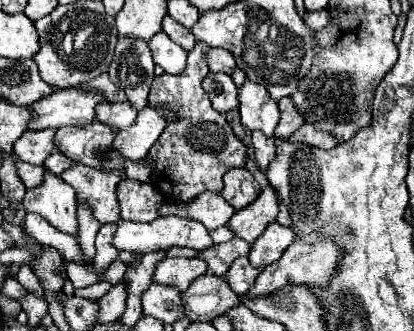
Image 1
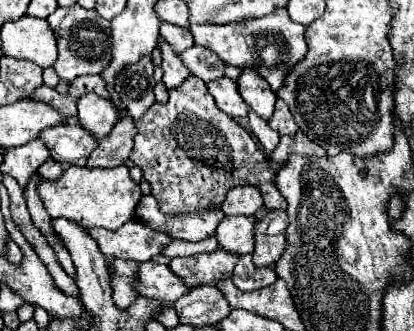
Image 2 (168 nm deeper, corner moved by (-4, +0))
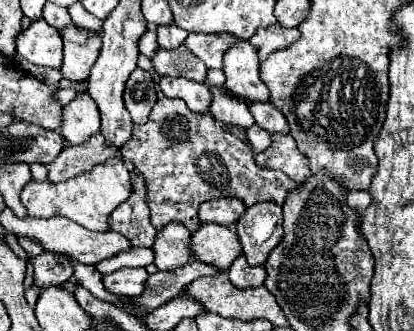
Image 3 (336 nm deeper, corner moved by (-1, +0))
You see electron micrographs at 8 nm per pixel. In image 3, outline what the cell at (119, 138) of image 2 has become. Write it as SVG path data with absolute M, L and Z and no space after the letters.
M96 133L82 145L64 147L64 151L60 151L60 155L48 165L48 181L68 181L80 173L90 171L94 165L104 163L110 157L116 157L116 153L118 151L114 147L108 147L104 143L104 137Z

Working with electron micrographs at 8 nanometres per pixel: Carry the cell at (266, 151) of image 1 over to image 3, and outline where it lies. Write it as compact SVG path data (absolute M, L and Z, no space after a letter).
M252 125L248 131L246 131L246 137L248 137L248 143L252 147L254 153L260 153L264 151L268 145L270 145L270 133L260 129L258 125Z

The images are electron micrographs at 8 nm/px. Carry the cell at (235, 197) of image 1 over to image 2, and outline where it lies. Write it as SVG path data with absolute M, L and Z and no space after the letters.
M239 185L231 189L221 203L221 211L225 215L255 215L263 207L261 191L251 185Z

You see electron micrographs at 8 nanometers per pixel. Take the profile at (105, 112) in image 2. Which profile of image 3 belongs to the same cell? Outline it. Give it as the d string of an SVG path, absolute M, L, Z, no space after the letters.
M86 93L76 95L74 101L64 105L60 135L66 145L80 145L100 131L100 115L94 99Z

